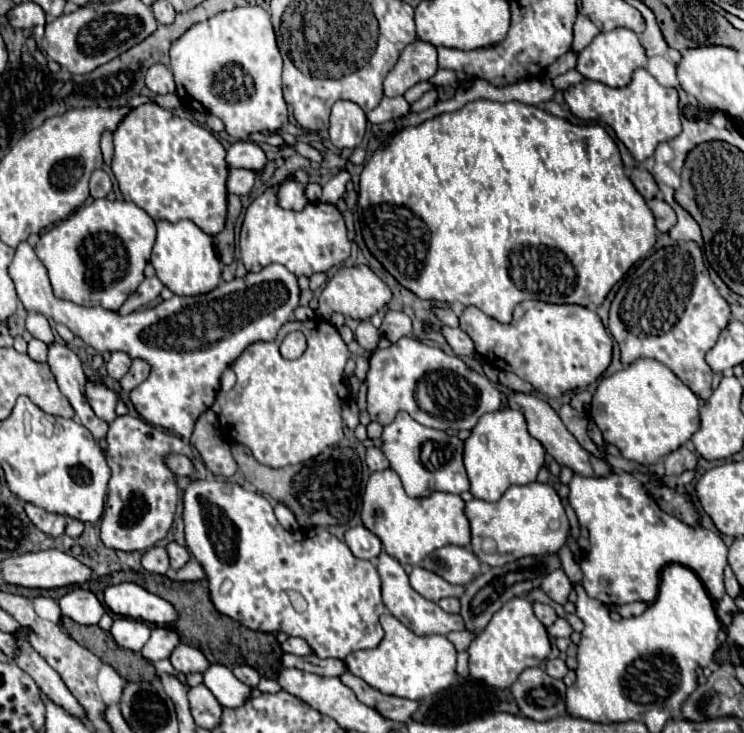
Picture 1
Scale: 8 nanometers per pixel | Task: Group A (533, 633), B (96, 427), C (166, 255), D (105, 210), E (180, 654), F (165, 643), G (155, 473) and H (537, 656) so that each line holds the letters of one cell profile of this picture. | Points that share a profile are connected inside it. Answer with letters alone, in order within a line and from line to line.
A H
B
C
D
E
F
G

